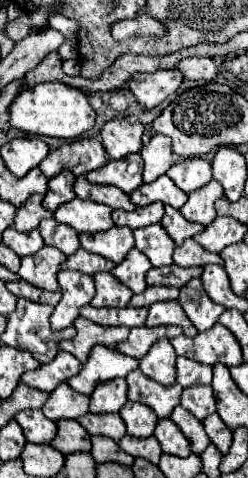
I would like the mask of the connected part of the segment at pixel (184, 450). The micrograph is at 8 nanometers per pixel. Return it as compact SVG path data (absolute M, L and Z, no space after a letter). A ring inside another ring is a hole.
M161 419L157 423L155 437L161 443L163 453L177 455L177 457L189 457L191 455L189 441L185 439L185 435L181 433L181 429L171 419Z

